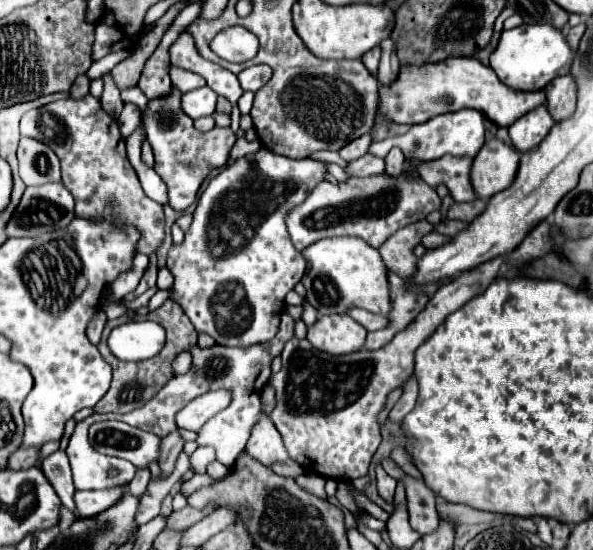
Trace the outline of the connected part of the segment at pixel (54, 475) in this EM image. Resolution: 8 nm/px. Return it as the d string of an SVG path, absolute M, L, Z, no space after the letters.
M57 450L53 454L49 454L47 458L43 458L41 462L41 470L43 474L49 478L49 482L53 484L57 496L61 498L63 506L69 508L77 520L81 520L81 516L77 516L75 512L75 502L73 502L73 494L75 494L75 486L73 486L73 478L71 478L71 468L69 468L69 460L67 454L63 450Z

